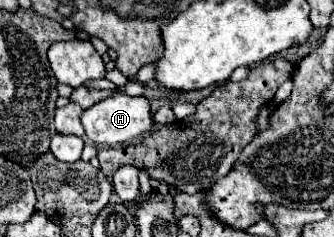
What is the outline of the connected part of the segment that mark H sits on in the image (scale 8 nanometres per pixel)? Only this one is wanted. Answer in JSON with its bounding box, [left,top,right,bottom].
[82,93,154,147]

